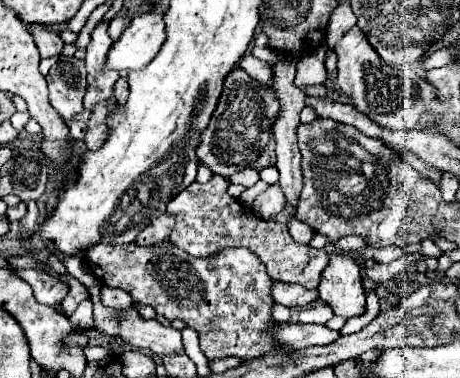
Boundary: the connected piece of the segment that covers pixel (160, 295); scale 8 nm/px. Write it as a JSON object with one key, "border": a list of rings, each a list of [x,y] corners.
{"border":[[[98,244],[98,246],[92,246],[88,252],[86,252],[86,262],[88,262],[88,268],[92,270],[92,274],[98,278],[98,282],[100,284],[106,284],[106,286],[114,286],[114,288],[122,288],[122,290],[126,290],[130,296],[132,296],[132,300],[134,302],[138,302],[138,304],[148,304],[148,306],[152,306],[158,314],[164,314],[168,320],[176,320],[176,318],[180,318],[180,320],[184,320],[190,328],[194,328],[196,332],[198,332],[198,336],[200,336],[200,348],[202,348],[202,352],[206,354],[206,358],[226,358],[226,356],[238,356],[242,362],[252,362],[252,360],[256,360],[256,358],[262,358],[262,356],[266,356],[268,352],[272,352],[272,350],[276,350],[276,352],[290,352],[284,344],[280,344],[270,332],[268,332],[268,328],[270,328],[270,324],[274,322],[274,318],[272,318],[272,306],[274,306],[274,300],[272,300],[272,280],[270,280],[270,276],[266,274],[266,266],[262,266],[262,260],[258,258],[258,256],[254,256],[254,254],[250,254],[248,250],[242,250],[242,248],[238,248],[238,250],[222,250],[222,254],[218,254],[218,258],[190,258],[190,254],[186,254],[184,250],[178,250],[178,246],[174,246],[174,244],[170,244],[170,248],[160,248],[162,244],[158,244],[158,246],[152,246],[152,248],[142,248],[142,246],[138,246],[138,244],[122,244],[122,246],[110,246],[110,244]]]}

